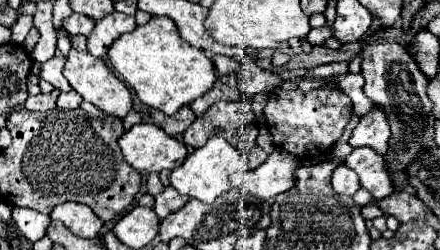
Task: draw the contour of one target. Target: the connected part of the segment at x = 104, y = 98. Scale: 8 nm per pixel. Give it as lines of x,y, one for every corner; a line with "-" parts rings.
71,50
69,58
65,62
65,70
63,70
67,82
71,84
71,88
85,100
91,102
93,106
97,106
105,116
113,116
113,118
125,118
127,112
133,108
133,100
131,100
131,92
127,90
127,86
111,72
111,68
101,60
91,56
89,52
77,52

